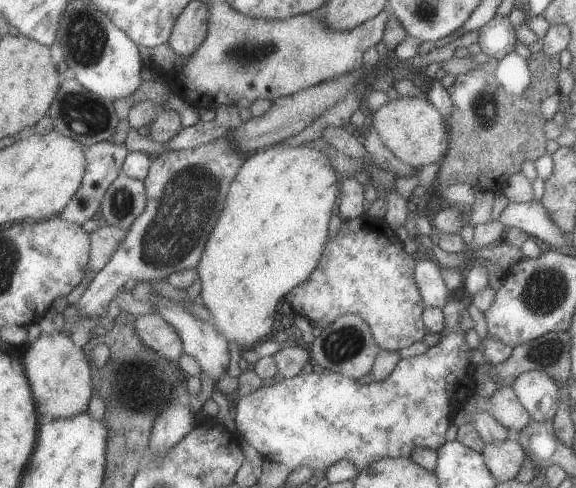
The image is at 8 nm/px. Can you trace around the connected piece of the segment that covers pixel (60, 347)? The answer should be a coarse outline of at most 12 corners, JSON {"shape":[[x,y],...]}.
{"shape":[[50,326],[23,356],[39,425],[85,412],[89,356]]}

